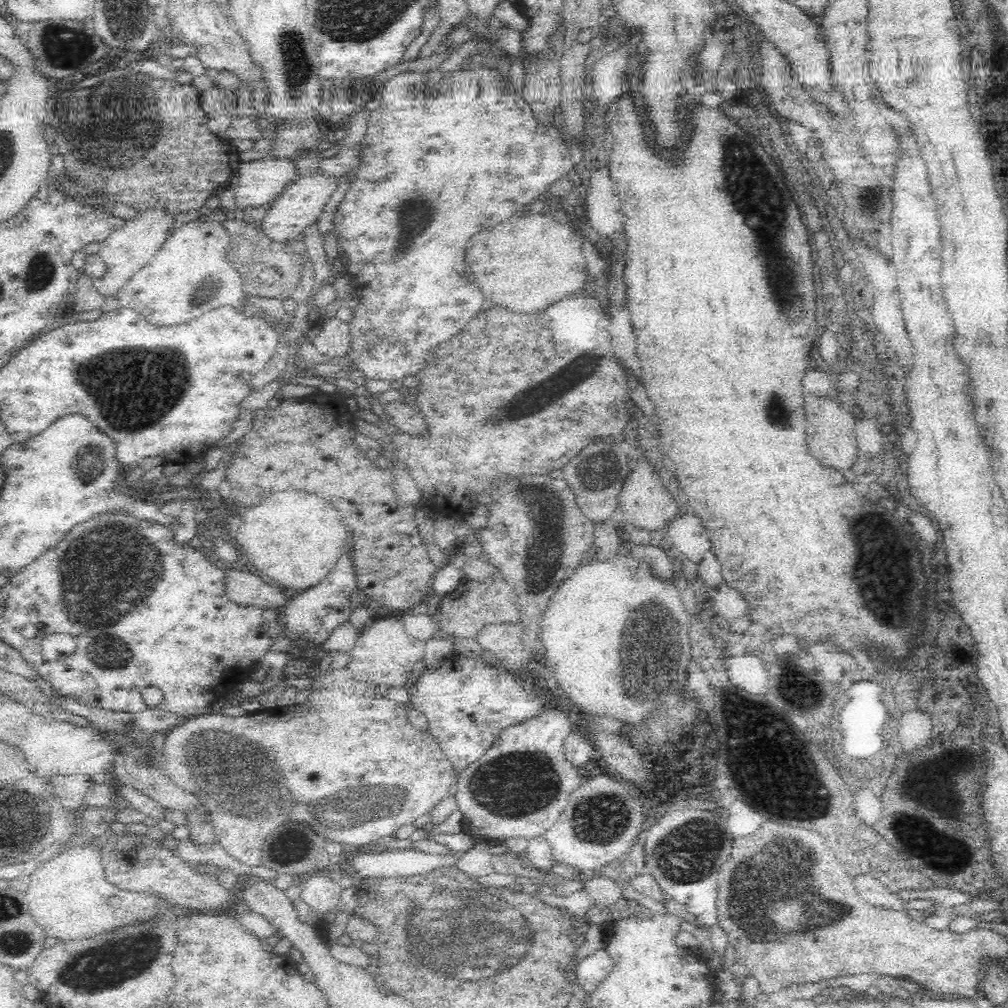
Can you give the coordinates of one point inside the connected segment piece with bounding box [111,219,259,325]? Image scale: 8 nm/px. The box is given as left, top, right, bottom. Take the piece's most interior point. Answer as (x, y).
(189, 274)

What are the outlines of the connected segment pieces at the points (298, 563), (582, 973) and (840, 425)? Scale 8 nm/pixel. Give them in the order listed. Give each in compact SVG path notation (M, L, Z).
M288 489L286 492L269 494L253 507L240 509L241 519L233 540L240 546L241 552L248 558L251 570L282 588L311 589L316 586L334 568L342 548L349 540L348 525L344 523L341 512L327 503L322 496L308 494L306 489Z
M596 949L586 956L578 958L574 976L576 976L576 982L580 984L580 988L589 994L598 988L612 967L613 960L605 949Z
M804 396L805 435L810 452L820 460L820 464L850 469L857 462L855 420L852 416L842 416L844 407L836 406L836 401L830 396Z

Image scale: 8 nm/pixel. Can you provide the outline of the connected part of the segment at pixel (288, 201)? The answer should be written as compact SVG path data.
M320 169L310 172L310 176L298 176L287 188L267 207L268 212L262 219L262 230L266 236L274 241L284 243L287 238L294 238L302 233L312 222L316 222L318 215L329 202L332 194L338 189L339 178L327 176Z

